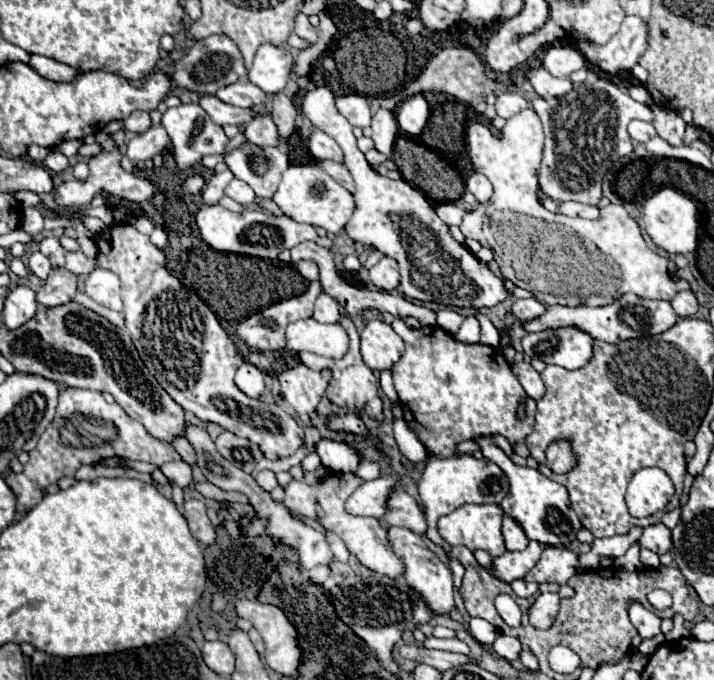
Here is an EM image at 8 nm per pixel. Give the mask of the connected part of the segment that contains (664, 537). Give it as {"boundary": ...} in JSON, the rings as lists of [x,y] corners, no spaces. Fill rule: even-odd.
{"boundary":[[[652,524],[642,530],[638,544],[640,544],[640,548],[648,548],[656,554],[664,554],[672,548],[672,536],[664,524]]]}

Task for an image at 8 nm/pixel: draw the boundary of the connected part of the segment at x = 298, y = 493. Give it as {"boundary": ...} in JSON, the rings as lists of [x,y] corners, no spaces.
{"boundary":[[[332,474],[330,478],[322,480],[316,486],[308,486],[308,484],[302,484],[302,482],[290,482],[286,486],[284,502],[288,504],[290,510],[300,512],[300,514],[304,514],[308,518],[318,518],[316,510],[318,510],[318,506],[322,506],[324,518],[318,518],[318,520],[322,522],[324,530],[336,532],[344,540],[344,544],[350,550],[350,554],[354,554],[366,568],[374,570],[376,574],[398,578],[400,570],[404,570],[404,564],[400,562],[400,558],[396,558],[396,554],[392,554],[392,550],[388,550],[386,528],[376,518],[352,516],[352,514],[348,514],[344,510],[344,502],[352,494],[352,490],[356,490],[356,486],[360,486],[360,482],[364,482],[364,480],[360,480],[354,474]]]}

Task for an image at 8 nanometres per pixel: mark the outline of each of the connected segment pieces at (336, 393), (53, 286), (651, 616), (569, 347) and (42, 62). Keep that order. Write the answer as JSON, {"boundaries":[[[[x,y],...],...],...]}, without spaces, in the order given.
{"boundaries":[[[[340,316],[338,324],[344,328],[350,339],[350,346],[348,354],[340,360],[332,360],[332,358],[320,358],[316,354],[310,354],[310,352],[304,352],[304,354],[298,354],[300,362],[306,364],[308,368],[312,370],[330,370],[332,378],[326,386],[326,398],[336,404],[336,406],[342,406],[342,408],[348,408],[348,410],[356,410],[360,414],[366,414],[370,418],[374,418],[376,422],[382,422],[384,414],[382,414],[382,400],[378,396],[378,380],[376,376],[372,374],[372,370],[364,364],[362,360],[362,354],[360,354],[360,336],[358,336],[358,330],[356,326],[352,324],[352,320],[348,316]]],[[[52,270],[46,282],[36,290],[38,304],[52,308],[60,304],[68,304],[76,294],[76,274],[66,270]]],[[[638,602],[632,604],[630,620],[632,620],[632,624],[636,626],[636,630],[642,638],[654,638],[654,636],[660,634],[660,618],[656,618],[654,612],[646,610]]],[[[574,326],[552,328],[522,338],[528,358],[540,358],[544,364],[558,364],[566,370],[582,368],[592,358],[592,344],[594,338]]],[[[32,56],[30,62],[28,62],[40,76],[48,78],[48,80],[54,80],[54,82],[70,82],[74,78],[78,78],[80,74],[76,70],[72,70],[70,66],[62,64],[62,62],[56,62],[52,58],[46,58],[46,56]]]]}

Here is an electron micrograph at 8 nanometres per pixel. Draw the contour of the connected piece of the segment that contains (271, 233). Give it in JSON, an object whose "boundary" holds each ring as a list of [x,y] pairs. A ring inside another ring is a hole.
{"boundary":[[[220,204],[202,206],[196,212],[196,226],[202,234],[202,240],[210,248],[214,248],[218,252],[234,252],[234,254],[248,254],[248,256],[260,256],[260,258],[278,258],[280,250],[292,248],[304,240],[316,240],[318,238],[314,226],[300,224],[288,216],[276,218],[274,214],[260,210],[260,208],[234,214]]]}

